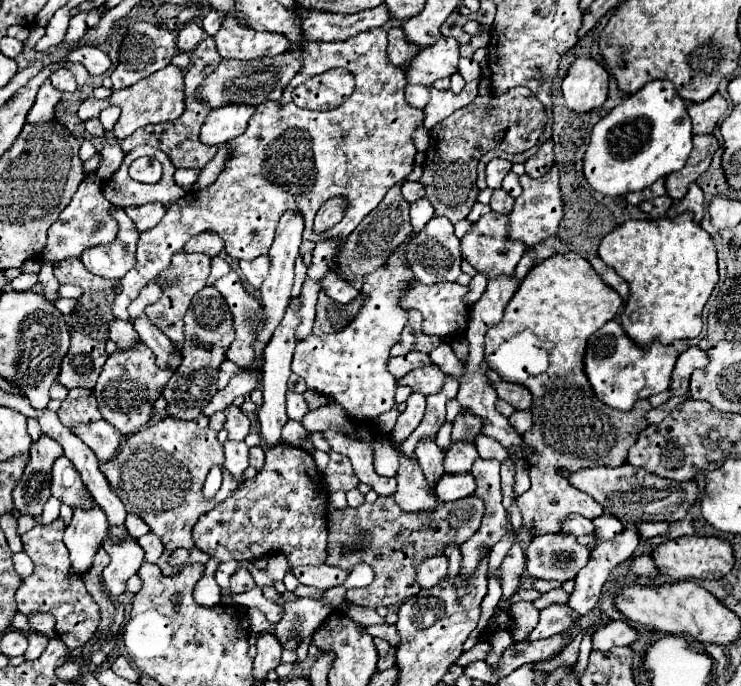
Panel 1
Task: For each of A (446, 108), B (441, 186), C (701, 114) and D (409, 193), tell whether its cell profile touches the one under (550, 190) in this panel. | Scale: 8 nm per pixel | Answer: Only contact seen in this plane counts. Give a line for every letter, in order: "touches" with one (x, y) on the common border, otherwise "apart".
A: apart
B: apart
C: apart
D: apart

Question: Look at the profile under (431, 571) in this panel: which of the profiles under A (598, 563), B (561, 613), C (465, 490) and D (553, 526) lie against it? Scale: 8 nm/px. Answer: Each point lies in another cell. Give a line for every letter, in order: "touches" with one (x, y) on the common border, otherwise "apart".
A: apart
B: apart
C: apart
D: apart

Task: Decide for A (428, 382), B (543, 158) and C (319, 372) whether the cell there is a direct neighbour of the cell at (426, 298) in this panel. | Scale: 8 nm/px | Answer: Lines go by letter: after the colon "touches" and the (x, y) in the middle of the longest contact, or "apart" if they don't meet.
A: apart
B: apart
C: touches (403, 295)

